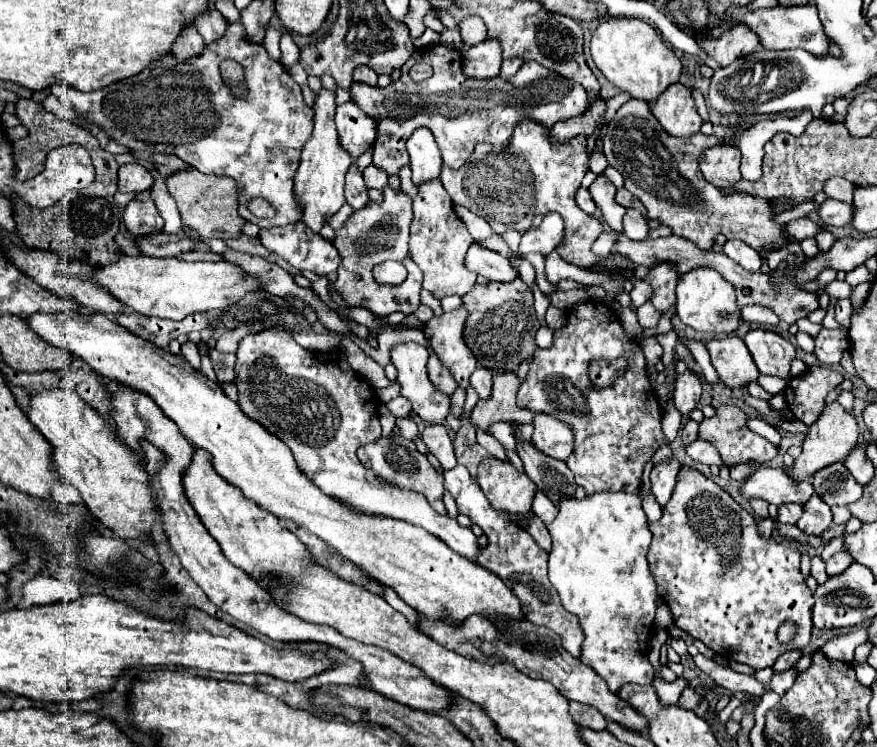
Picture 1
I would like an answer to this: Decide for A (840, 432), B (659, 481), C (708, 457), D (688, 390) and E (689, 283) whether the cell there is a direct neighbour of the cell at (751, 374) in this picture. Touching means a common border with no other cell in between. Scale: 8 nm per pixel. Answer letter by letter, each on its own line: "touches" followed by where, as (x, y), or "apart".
A: apart
B: apart
C: apart
D: apart
E: touches (719, 337)

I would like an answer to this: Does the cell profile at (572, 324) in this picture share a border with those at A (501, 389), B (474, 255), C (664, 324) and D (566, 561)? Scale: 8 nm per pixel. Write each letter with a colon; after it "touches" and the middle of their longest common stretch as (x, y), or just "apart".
A: touches (522, 406)
B: apart
C: apart
D: touches (613, 491)

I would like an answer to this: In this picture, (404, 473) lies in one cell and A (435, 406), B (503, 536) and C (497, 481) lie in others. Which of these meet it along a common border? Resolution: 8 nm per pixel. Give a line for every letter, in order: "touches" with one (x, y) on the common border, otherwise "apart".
A: apart
B: touches (442, 481)
C: apart

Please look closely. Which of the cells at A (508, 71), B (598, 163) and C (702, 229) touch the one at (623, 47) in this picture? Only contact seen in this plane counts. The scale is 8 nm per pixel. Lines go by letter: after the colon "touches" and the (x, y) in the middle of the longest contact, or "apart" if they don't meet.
A: apart
B: apart
C: touches (641, 99)

